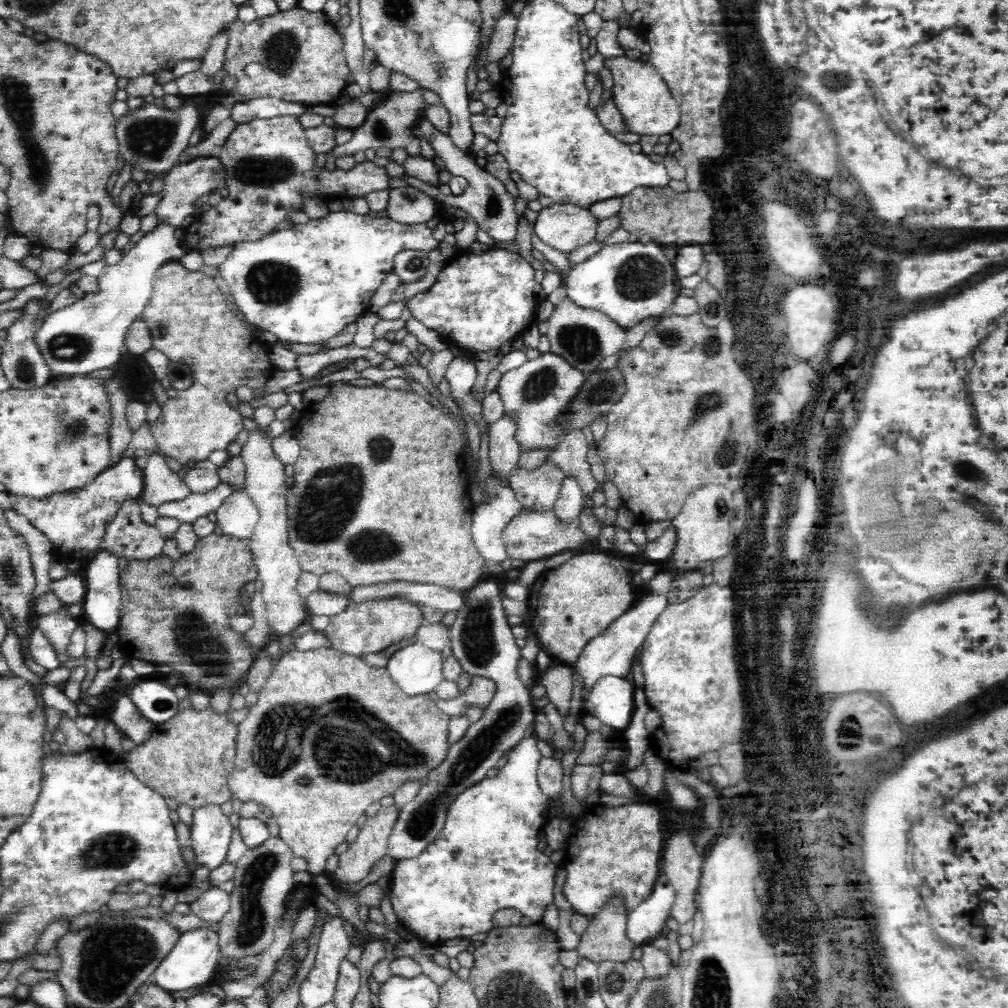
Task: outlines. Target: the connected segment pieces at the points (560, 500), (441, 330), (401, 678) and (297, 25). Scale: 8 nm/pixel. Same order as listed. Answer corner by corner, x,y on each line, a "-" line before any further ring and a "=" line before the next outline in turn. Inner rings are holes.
564,473
558,496
553,504
555,513
564,519
576,518
580,514
584,497
585,492
577,481
577,476
=
492,248
488,250
483,255
473,255
471,252
464,251
459,252
455,257
452,258
452,262
449,265
445,265
441,273
437,276
437,281
432,285
432,287
426,292
420,292
416,294
409,301
407,301
407,307
412,313
414,318
420,320
428,328
436,330
439,336
442,336
445,340
450,342
461,342
462,344
467,344
471,346
474,350
478,352
488,352
489,350
499,349
500,346
513,340
522,335
523,330
535,320
535,312
537,308
538,297
534,293
534,287
536,280
534,279
535,270
532,268
530,263
528,263
518,252
514,250
509,250
508,248
=
418,643
395,652
386,668
392,681
409,697
429,694
445,680
441,652
=
300,6
281,9
266,16
258,16
252,22
243,23
236,18
230,27
229,43
222,68
213,74
220,84
225,75
237,78
237,87
231,91
219,91
236,103
252,99
274,97
302,105
333,105
347,84
351,68
344,52
343,36
332,26
326,15
308,12
-
248,64
260,64
262,74
250,78
244,71

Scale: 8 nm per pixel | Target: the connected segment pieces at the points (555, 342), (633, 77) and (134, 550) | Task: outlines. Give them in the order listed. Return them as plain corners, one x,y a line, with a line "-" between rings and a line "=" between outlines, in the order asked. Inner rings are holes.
570,297
558,302
550,318
547,337
551,351
566,358
572,366
579,368
584,374
596,369
604,358
615,354
626,341
626,331
605,312
578,306
=
626,55
605,58
605,65
609,66
613,74
613,98
625,114
627,122
632,127
632,133
642,136
664,136
672,134
672,131
679,127
679,106
669,86
652,65
630,60
=
139,497
122,500
118,512
104,524
98,551
106,551
116,558
133,561
145,561
163,552
165,538
154,523
148,523
142,518
141,501

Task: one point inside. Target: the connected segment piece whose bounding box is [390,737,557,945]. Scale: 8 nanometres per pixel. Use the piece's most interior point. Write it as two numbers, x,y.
487,860

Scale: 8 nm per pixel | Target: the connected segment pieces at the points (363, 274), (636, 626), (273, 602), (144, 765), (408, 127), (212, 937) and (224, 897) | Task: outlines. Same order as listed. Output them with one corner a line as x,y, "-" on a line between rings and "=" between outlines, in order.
344,209
332,210
322,218
274,230
262,238
235,243
224,263
220,264
219,273
228,283
236,306
248,322
272,332
279,340
325,346
332,336
342,332
370,308
374,292
393,272
394,257
399,252
419,250
428,253
438,248
438,244
432,237
432,229
425,224
405,225
390,217
373,219
=
648,594
644,598
638,599
634,606
625,614
622,614
605,634
600,634
588,642
584,648
583,654
575,663
577,669
586,678
586,691
590,692
593,685
602,678
602,676
616,675
625,678
631,671
632,665
639,658
640,649
651,632
651,628
658,619
658,616
666,610
669,598
667,594
=
270,406
254,408
253,428
241,448
240,457
245,466
246,494
258,509
250,546
257,566
257,579
262,582
261,593
265,602
267,622
279,637
291,634
306,620
305,601
298,595
296,584
302,569
294,549
289,545
288,514
286,513
286,472
285,464
276,456
273,442
276,436
271,434
271,424
276,420
276,410
=
190,705
166,722
153,725
145,742
119,760
164,798
175,798
193,808
204,802
221,805
233,796
228,777
235,765
238,748
239,724
230,720
230,712
231,709
216,710
211,705
196,710
=
420,88
412,92
388,92
384,102
367,113
362,126
354,129
352,140
348,144
340,144
332,149
332,156
337,159
353,156
357,150
376,150
383,147
389,147
392,150
402,147
407,150
409,156
422,156
422,148
415,133
415,126
416,118
420,112
423,112
425,104
=
196,929
186,931
179,938
171,953
157,965
157,969
151,974
150,983
170,995
172,992
186,992
186,990
192,990
192,988
204,987
212,978
214,968
220,960
220,954
219,936
216,930
=
212,887
203,893
198,900
191,902
192,912
202,920
211,924
218,924
230,910
230,893

